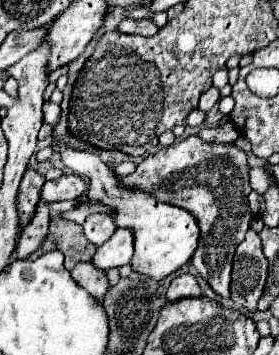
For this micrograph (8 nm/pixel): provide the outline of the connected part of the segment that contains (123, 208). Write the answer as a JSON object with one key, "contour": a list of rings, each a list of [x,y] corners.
{"contour":[[[59,144],[59,150],[61,150],[61,160],[69,170],[89,178],[87,198],[99,202],[101,206],[109,206],[115,226],[129,228],[133,232],[135,254],[131,260],[131,268],[135,272],[153,278],[155,282],[161,282],[191,260],[199,244],[199,226],[197,220],[187,210],[165,202],[155,202],[151,194],[145,194],[143,190],[137,188],[123,186],[115,170],[105,166],[103,160],[91,152],[73,150],[65,144]]]}

